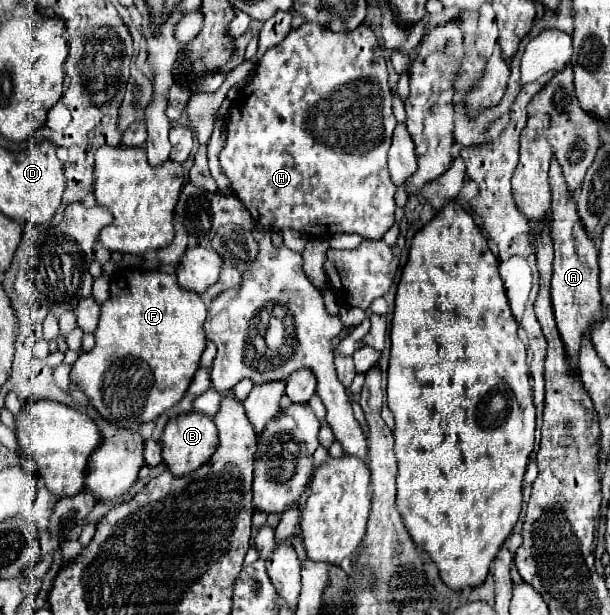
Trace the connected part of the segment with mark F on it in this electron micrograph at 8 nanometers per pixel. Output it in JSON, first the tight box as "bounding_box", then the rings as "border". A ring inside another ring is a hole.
{"bounding_box":[71,270,207,430],"border":[[[121,270],[111,280],[111,294],[101,304],[101,318],[95,330],[95,348],[77,358],[71,368],[71,378],[81,384],[87,398],[105,420],[137,430],[143,422],[155,420],[165,410],[175,406],[187,392],[205,350],[203,322],[207,318],[207,306],[195,292],[183,290],[177,284],[175,274],[161,270]]]}

